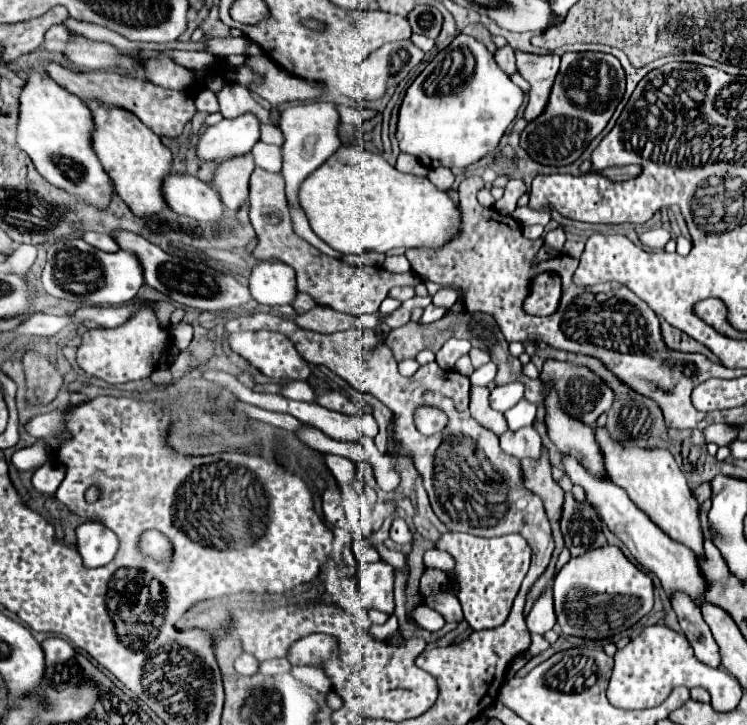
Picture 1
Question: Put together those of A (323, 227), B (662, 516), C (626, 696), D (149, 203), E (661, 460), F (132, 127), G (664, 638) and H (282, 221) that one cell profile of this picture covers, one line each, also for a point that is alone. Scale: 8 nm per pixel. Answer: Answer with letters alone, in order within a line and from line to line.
A
B E
C G
D F
H

